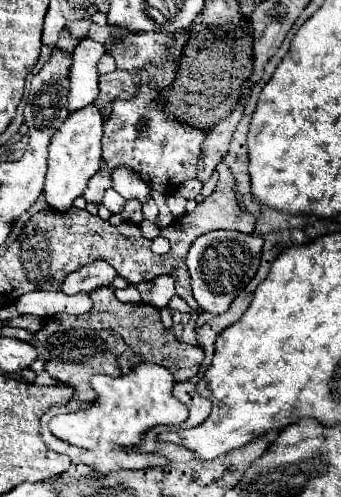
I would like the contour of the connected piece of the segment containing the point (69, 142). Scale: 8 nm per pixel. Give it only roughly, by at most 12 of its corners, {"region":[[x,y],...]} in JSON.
{"region":[[68,115],[50,141],[46,205],[66,213],[100,169],[102,115]]}

